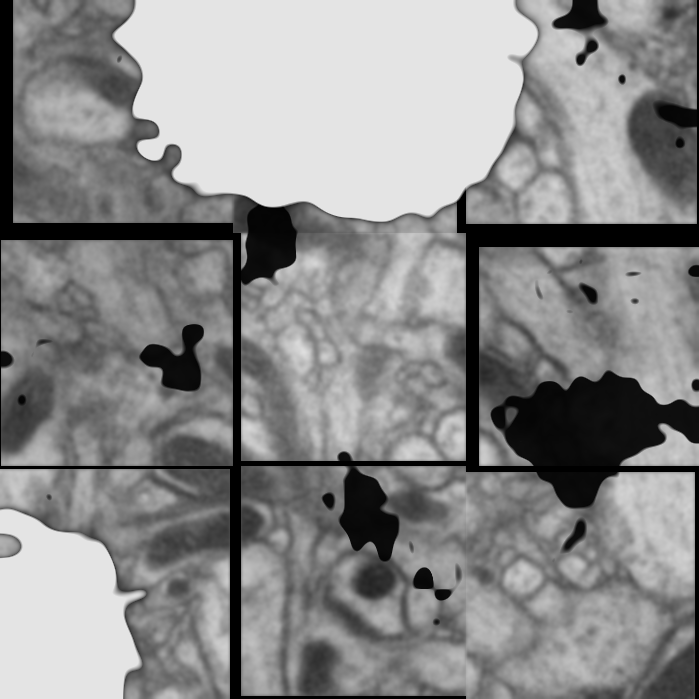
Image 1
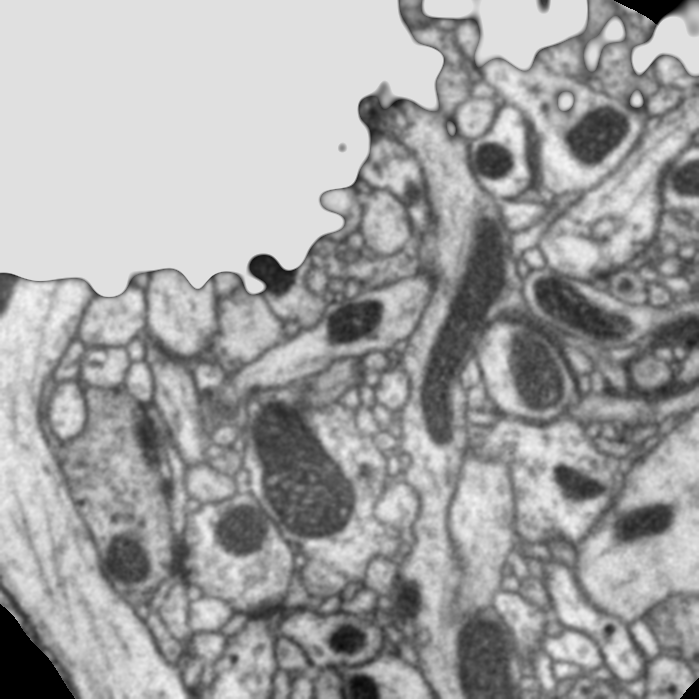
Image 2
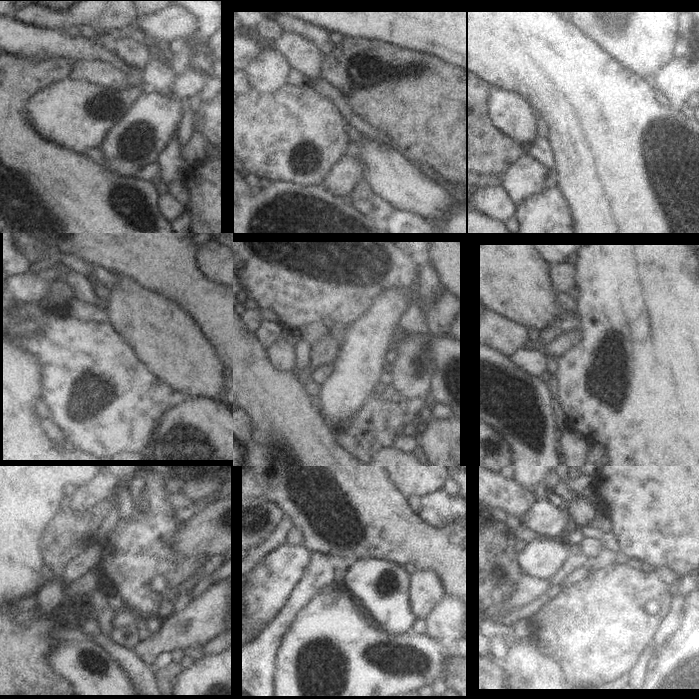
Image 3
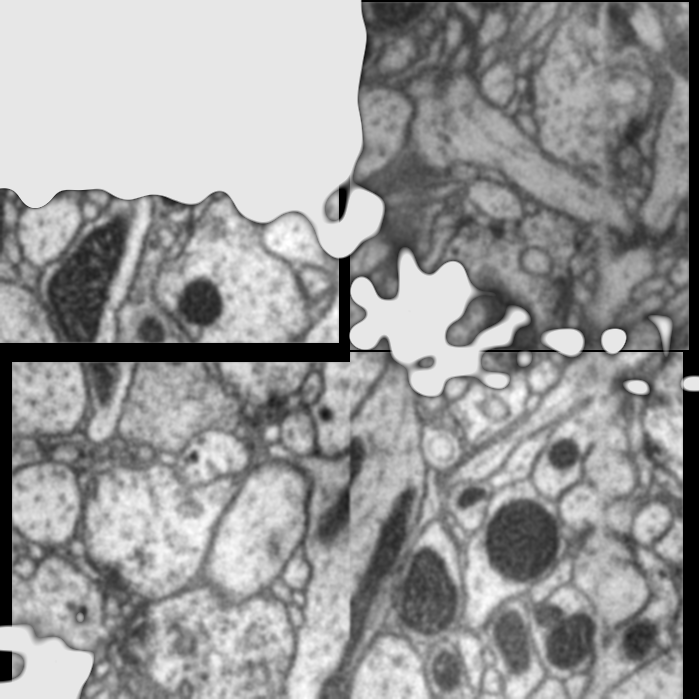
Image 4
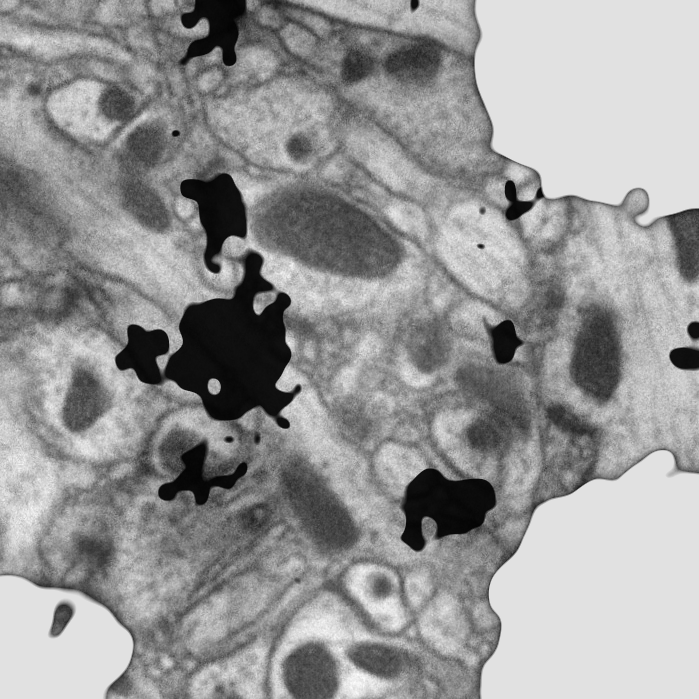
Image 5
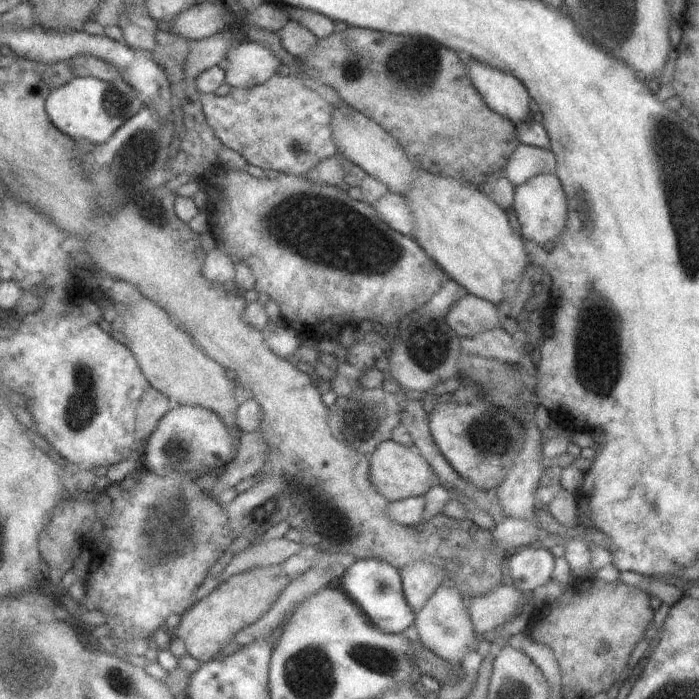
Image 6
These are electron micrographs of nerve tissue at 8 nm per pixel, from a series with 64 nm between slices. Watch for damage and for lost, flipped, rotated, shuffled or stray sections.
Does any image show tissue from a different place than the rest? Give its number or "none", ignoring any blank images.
4

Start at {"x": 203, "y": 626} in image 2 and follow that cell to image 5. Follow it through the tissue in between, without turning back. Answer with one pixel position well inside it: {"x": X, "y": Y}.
{"x": 256, "y": 64}

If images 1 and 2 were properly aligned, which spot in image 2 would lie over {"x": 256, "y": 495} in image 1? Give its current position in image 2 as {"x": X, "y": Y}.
{"x": 525, "y": 307}

